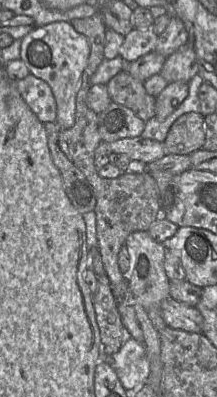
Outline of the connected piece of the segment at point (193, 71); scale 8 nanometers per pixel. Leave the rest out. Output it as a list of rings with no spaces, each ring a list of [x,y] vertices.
[[[186,43],[167,57],[160,74],[168,83],[189,83],[198,72],[195,51],[190,43]]]

